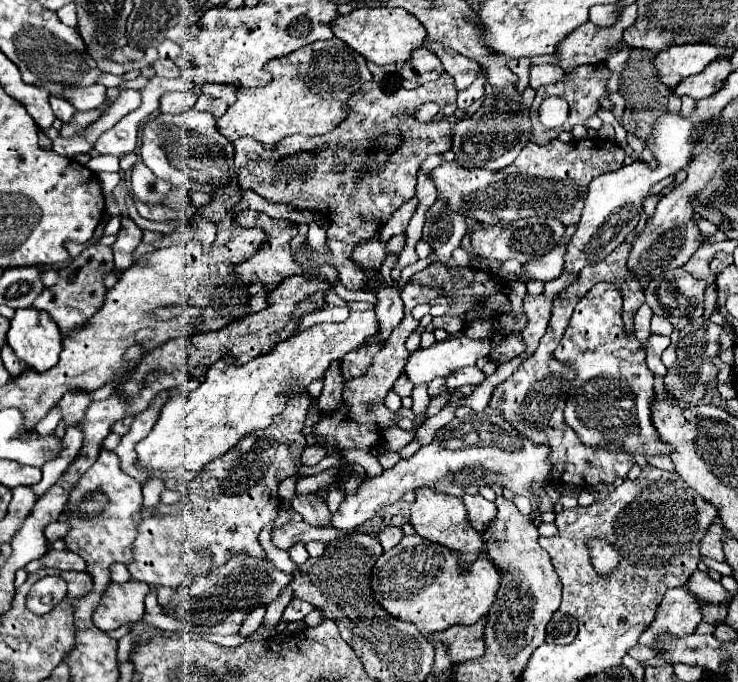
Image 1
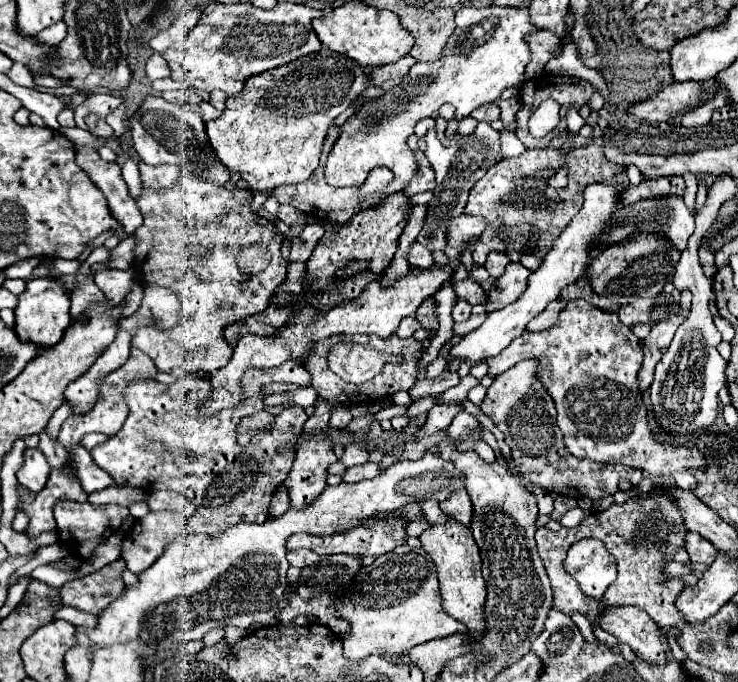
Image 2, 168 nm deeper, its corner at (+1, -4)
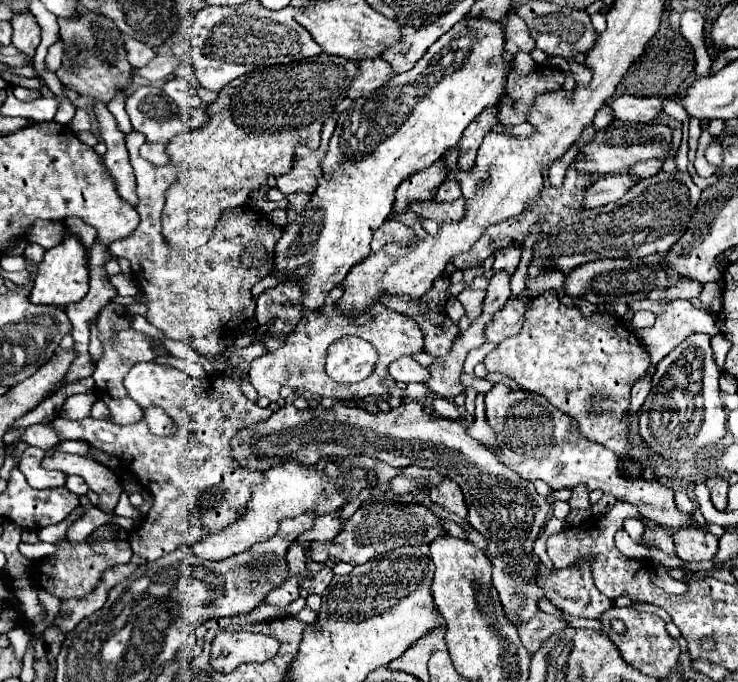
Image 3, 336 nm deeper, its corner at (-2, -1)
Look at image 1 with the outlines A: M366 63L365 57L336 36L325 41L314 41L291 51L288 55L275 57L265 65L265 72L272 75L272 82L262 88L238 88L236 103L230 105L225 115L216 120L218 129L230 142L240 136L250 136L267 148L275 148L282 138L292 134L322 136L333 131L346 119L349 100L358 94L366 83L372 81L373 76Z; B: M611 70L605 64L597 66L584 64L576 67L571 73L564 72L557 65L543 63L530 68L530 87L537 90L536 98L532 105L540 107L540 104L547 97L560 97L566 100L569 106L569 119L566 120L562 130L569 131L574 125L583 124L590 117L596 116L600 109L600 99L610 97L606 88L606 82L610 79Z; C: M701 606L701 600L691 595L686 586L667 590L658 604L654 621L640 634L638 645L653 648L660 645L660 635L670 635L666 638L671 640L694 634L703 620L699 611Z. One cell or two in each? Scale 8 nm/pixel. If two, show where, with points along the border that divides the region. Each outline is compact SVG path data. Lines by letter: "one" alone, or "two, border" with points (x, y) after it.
A: one
B: two, border (566, 74), (561, 80), (542, 85), (537, 90)
C: one

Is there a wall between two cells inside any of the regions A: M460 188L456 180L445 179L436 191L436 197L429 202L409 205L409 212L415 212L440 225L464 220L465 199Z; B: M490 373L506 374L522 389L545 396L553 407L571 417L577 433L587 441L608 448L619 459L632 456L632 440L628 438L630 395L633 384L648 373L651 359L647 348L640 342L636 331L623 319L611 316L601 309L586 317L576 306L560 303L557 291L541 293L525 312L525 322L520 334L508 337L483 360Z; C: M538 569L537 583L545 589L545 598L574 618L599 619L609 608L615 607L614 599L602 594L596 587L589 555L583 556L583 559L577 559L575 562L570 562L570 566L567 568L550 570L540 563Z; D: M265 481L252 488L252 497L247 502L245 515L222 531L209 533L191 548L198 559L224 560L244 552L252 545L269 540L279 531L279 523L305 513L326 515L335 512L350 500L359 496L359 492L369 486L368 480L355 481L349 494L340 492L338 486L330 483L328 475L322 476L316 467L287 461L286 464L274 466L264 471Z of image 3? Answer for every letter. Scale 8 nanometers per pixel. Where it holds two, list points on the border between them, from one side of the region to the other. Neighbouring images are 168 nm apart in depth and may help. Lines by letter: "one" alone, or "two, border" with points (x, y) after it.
A: two, border (462, 197), (443, 202), (432, 199)
B: one
C: one
D: one

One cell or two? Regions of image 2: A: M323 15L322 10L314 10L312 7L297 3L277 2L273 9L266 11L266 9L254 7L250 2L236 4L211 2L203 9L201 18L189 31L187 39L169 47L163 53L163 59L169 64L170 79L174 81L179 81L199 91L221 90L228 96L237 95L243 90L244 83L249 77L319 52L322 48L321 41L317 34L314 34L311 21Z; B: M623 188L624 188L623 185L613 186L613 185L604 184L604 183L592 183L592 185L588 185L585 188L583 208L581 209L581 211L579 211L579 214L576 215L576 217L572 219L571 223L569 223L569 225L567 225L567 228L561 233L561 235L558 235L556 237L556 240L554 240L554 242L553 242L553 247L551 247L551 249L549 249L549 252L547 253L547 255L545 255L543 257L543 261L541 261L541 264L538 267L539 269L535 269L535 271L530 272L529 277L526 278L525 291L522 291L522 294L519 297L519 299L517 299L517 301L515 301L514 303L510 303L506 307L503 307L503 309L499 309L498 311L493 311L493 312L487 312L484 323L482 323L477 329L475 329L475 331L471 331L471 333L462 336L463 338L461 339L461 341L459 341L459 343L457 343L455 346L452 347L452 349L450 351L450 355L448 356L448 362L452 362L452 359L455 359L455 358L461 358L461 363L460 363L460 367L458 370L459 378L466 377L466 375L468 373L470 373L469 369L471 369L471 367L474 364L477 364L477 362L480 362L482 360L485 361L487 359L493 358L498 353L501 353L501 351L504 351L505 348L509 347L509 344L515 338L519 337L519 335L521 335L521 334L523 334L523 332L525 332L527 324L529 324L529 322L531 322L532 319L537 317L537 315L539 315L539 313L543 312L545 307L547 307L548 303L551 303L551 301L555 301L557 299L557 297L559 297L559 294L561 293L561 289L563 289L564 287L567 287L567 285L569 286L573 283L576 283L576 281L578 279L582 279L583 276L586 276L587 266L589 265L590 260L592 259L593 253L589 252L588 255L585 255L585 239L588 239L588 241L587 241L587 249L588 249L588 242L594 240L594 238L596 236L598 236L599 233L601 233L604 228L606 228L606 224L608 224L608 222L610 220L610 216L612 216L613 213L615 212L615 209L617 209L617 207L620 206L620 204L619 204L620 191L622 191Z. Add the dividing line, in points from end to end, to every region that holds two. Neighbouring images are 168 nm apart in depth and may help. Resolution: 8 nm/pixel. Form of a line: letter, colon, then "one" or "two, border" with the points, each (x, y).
A: one
B: one

